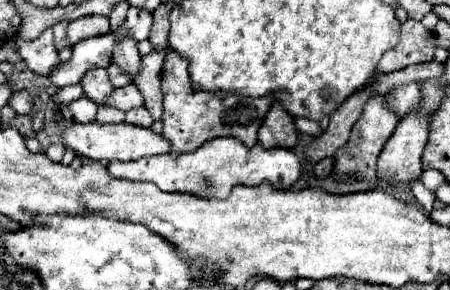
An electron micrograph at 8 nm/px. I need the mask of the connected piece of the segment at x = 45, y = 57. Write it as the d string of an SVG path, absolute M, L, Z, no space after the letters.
M46 28L44 34L40 34L34 42L20 42L18 46L22 60L28 64L28 68L40 76L48 76L52 68L60 64L58 48L54 46L54 32L52 28Z

